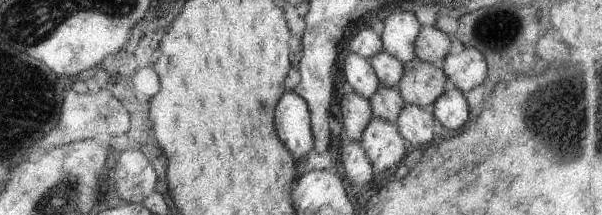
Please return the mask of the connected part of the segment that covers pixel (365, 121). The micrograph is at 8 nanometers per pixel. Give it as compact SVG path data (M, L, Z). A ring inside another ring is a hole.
M346 88L346 91L341 95L339 105L341 121L343 121L342 130L345 131L351 142L359 142L363 129L369 125L372 118L370 101Z

